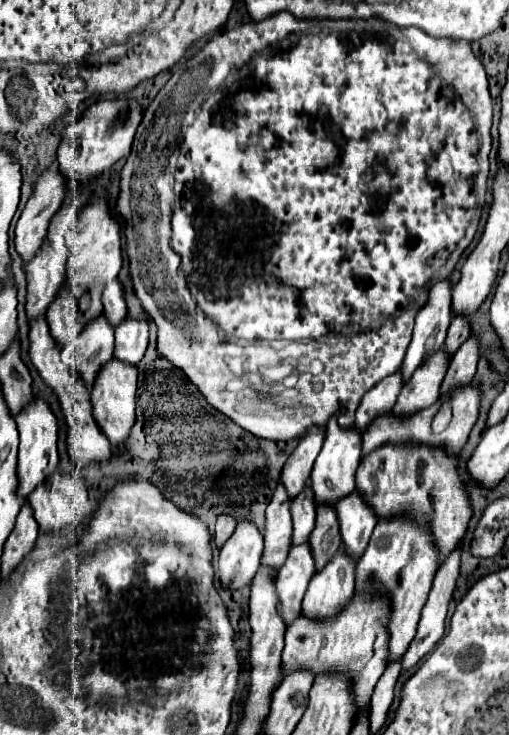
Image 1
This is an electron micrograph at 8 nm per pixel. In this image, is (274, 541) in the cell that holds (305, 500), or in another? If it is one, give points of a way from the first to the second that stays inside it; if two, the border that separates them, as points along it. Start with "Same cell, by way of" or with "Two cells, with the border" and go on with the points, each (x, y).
Two cells, with the border (292, 500), (290, 506), (293, 526), (293, 532), (291, 535), (292, 546)

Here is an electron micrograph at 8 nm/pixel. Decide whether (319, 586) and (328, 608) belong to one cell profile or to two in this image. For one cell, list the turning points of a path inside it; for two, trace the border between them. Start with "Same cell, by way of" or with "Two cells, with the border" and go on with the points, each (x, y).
Same cell, by way of (323, 608)

